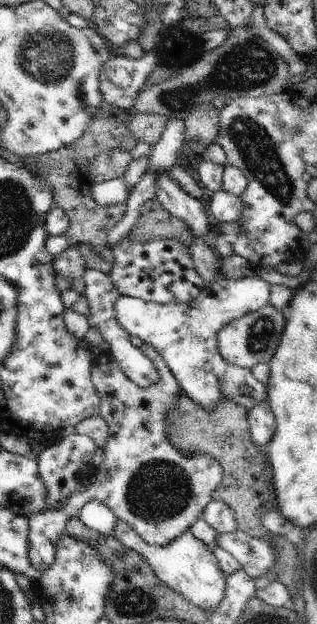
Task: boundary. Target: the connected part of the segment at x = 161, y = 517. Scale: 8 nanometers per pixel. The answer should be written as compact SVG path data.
M144 343L140 350L154 358L161 372L159 381L148 388L133 383L110 351L94 359L91 379L100 397L98 414L108 425L108 438L103 448L105 459L96 468L87 489L73 492L62 510L37 512L27 518L30 523L29 557L37 569L53 563L56 543L66 531L67 522L92 499L104 503L118 520L126 521L147 543L166 546L201 517L222 482L222 467L214 457L185 454L171 443L166 421L170 409L178 407L181 389L154 347Z

